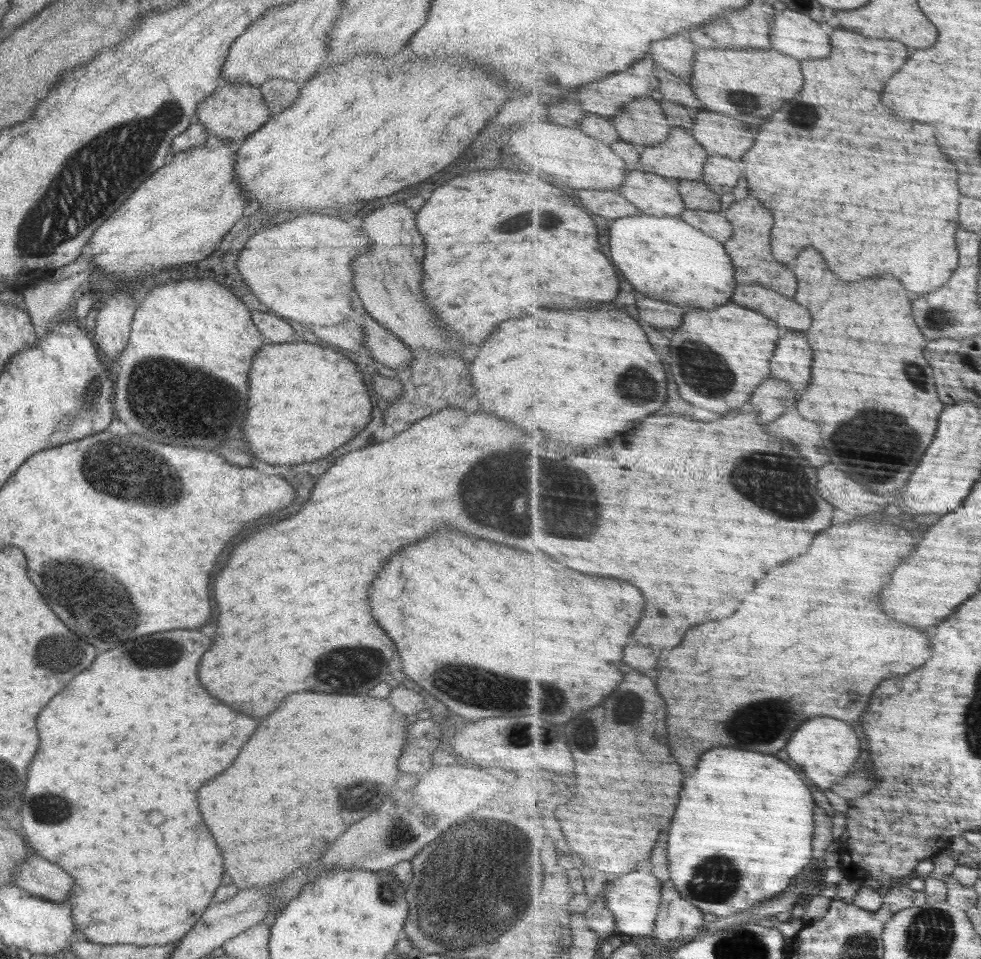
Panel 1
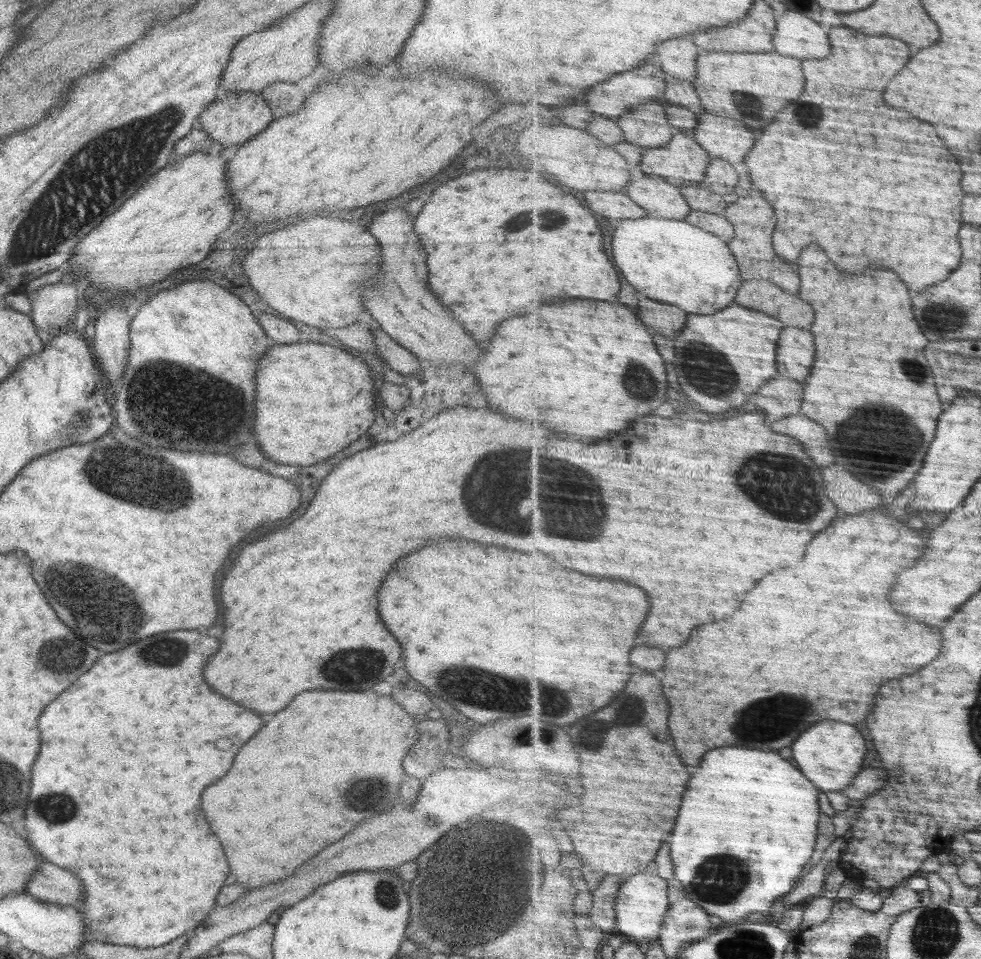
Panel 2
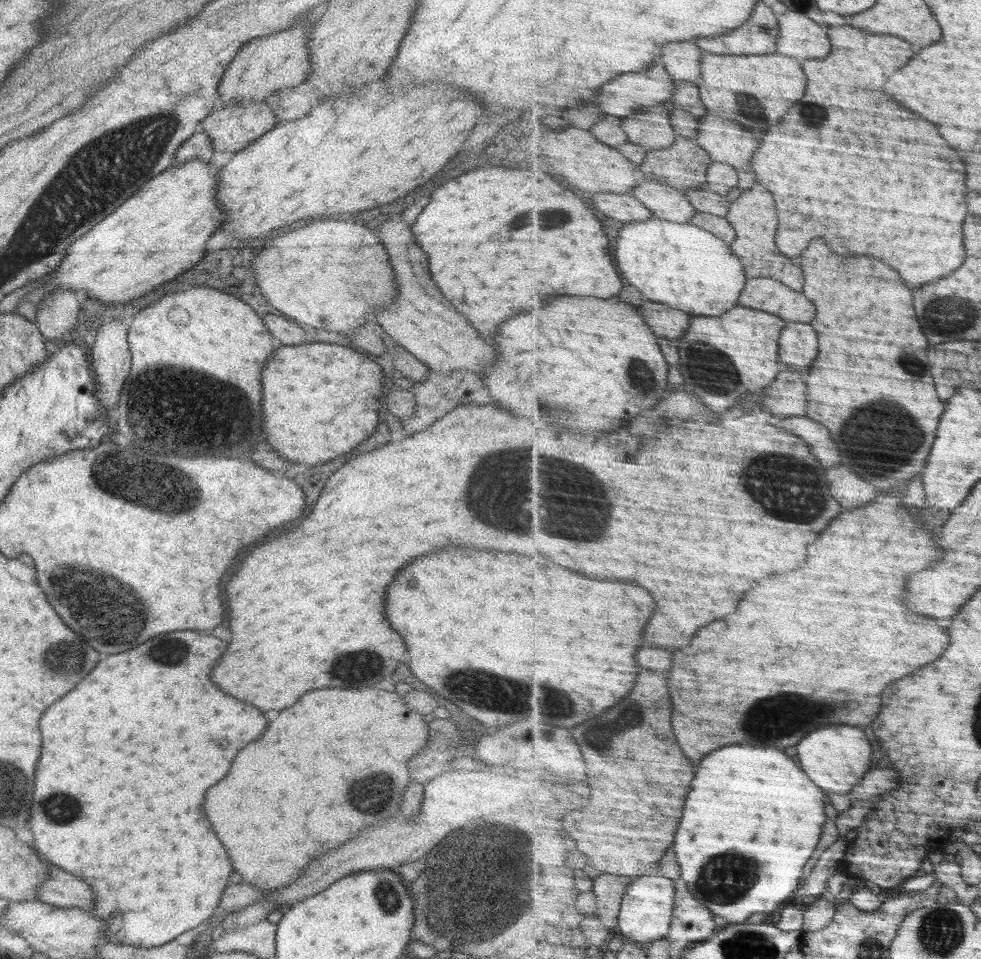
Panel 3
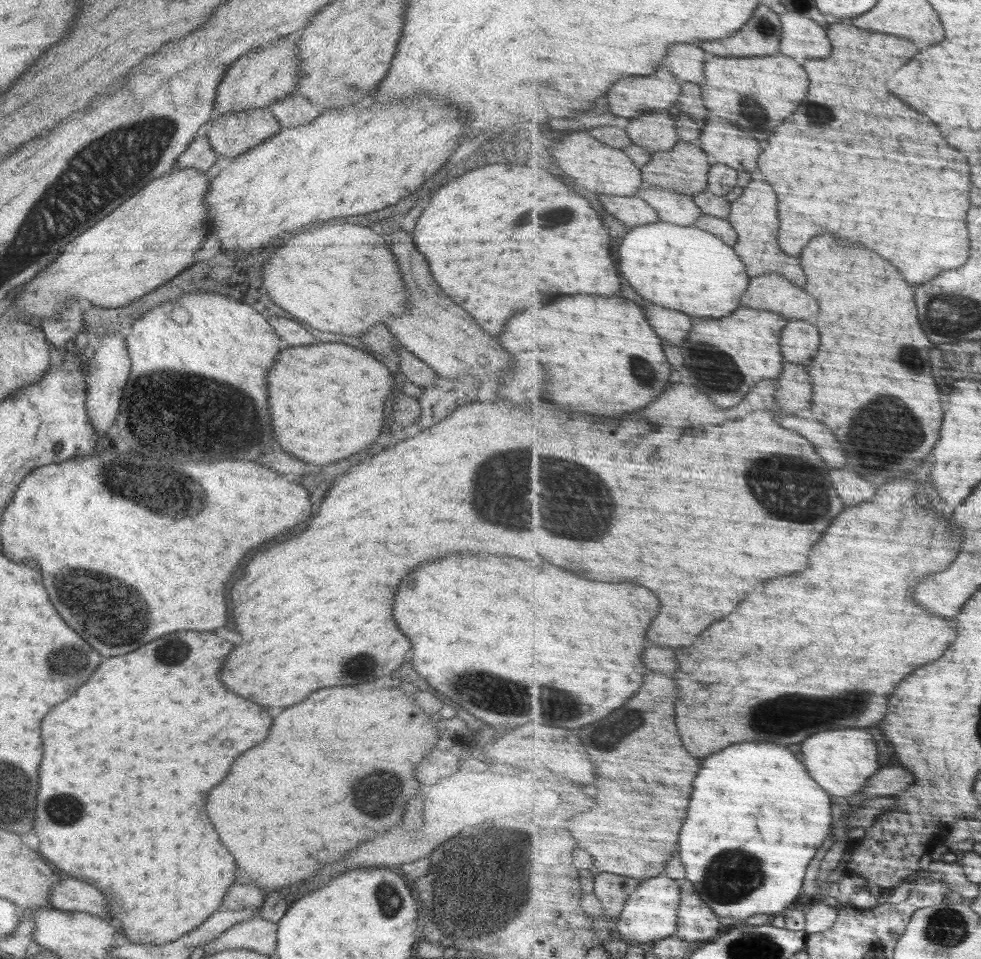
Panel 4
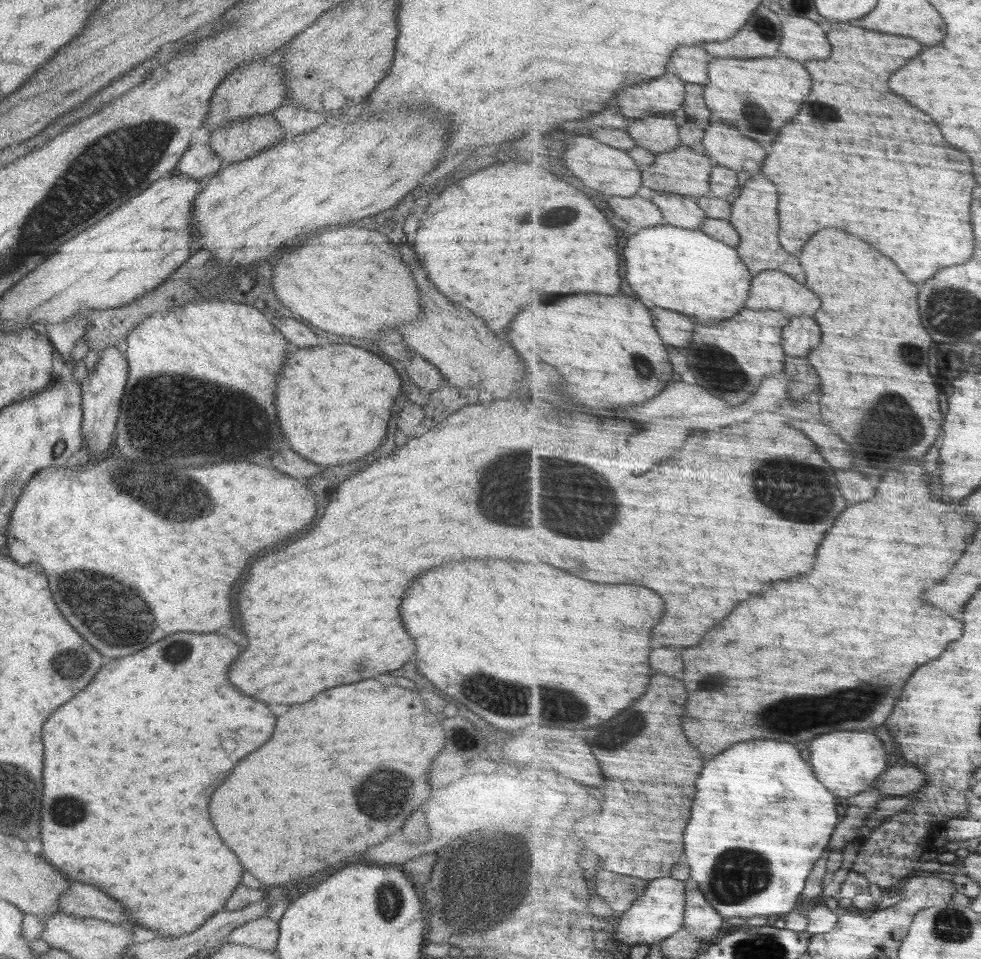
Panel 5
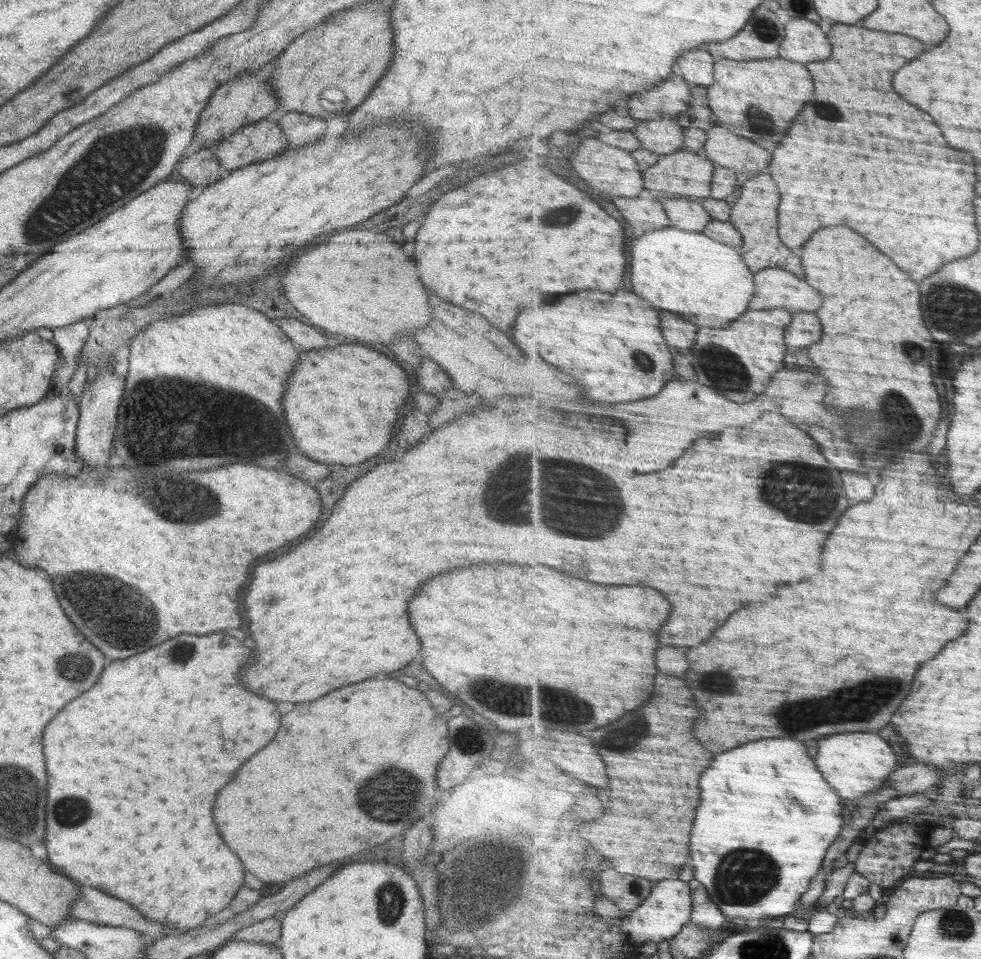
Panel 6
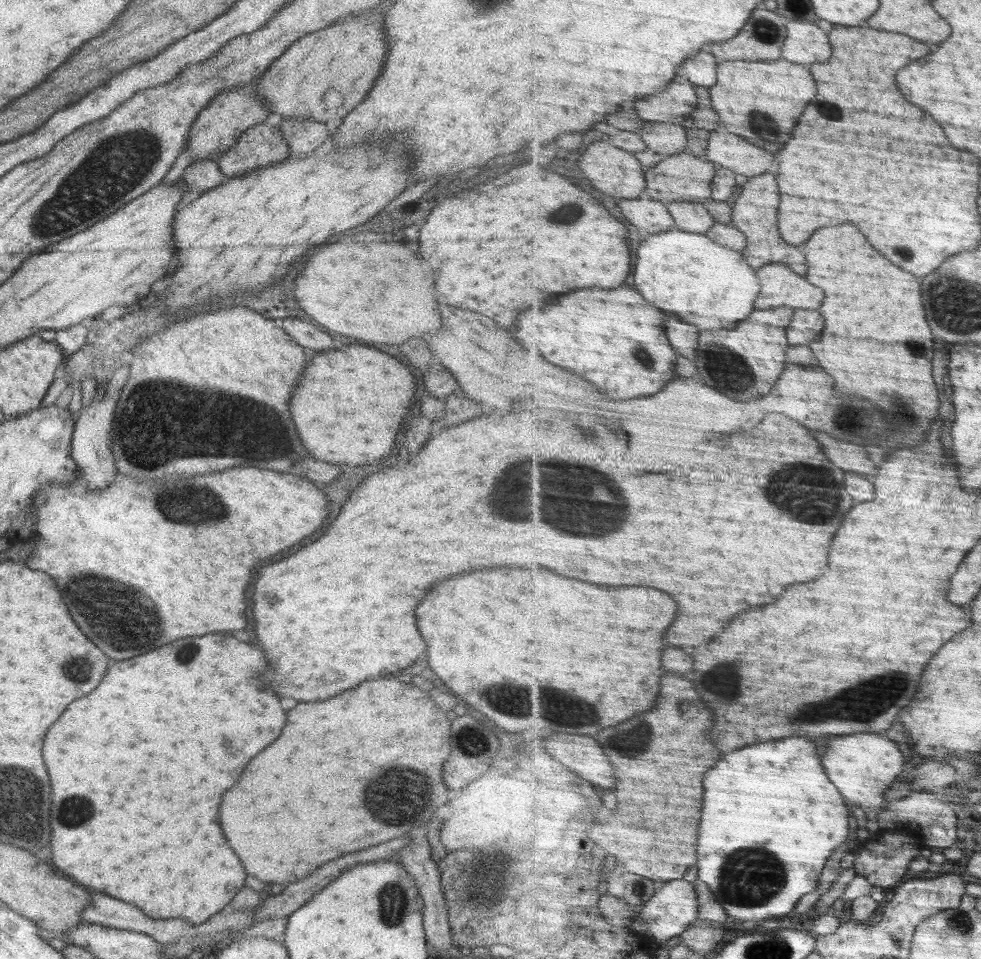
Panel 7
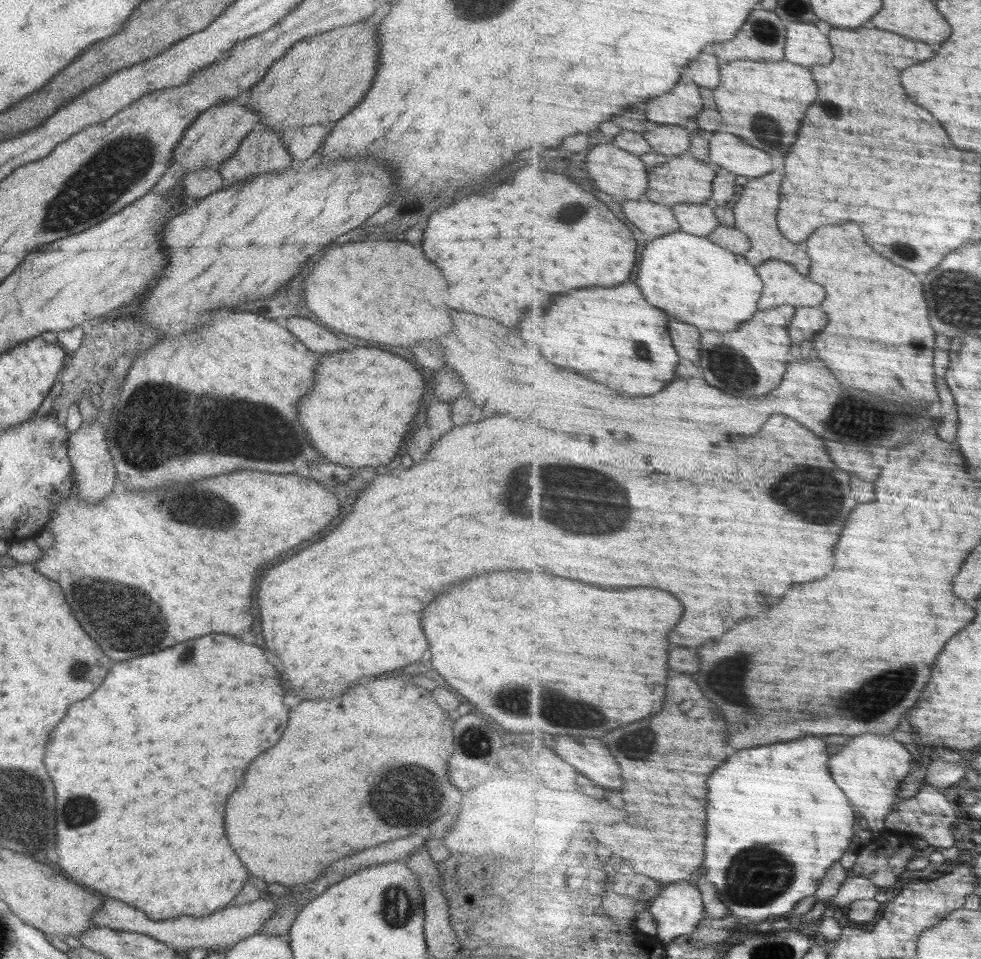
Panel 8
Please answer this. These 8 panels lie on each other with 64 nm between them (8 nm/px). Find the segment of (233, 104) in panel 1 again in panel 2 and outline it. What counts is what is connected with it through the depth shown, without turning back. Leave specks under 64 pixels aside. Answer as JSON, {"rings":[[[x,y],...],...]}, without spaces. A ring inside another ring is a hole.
{"rings":[[[226,91],[221,92],[216,100],[208,103],[208,107],[200,113],[198,124],[206,131],[211,140],[217,140],[226,147],[233,144],[242,146],[250,139],[264,131],[274,119],[273,112],[261,93],[254,91]]]}

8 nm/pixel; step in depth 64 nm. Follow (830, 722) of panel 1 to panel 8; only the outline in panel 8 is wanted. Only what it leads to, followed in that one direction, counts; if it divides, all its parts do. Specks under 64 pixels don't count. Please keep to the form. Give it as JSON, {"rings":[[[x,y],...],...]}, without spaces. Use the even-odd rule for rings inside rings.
{"rings":[[[868,733],[852,738],[836,756],[832,756],[832,774],[864,814],[870,831],[880,834],[886,828],[888,814],[898,805],[898,791],[912,773],[912,762],[914,758],[910,750],[894,740],[894,736],[888,738],[888,735]]]}

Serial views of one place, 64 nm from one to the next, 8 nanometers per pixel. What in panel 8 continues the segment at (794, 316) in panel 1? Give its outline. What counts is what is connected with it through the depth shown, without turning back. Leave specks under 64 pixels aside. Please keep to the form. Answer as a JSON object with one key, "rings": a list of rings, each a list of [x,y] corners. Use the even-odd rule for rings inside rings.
{"rings":[[[772,259],[758,269],[765,282],[759,310],[788,304],[796,307],[820,306],[828,296],[828,290],[824,286],[800,274],[798,269],[786,260]]]}

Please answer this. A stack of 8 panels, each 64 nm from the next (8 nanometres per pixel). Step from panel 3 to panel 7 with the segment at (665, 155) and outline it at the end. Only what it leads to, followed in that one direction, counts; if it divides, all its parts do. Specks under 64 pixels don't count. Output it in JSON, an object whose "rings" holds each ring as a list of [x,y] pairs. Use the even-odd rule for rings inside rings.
{"rings":[[[684,152],[668,157],[664,162],[647,170],[648,186],[651,198],[660,199],[667,204],[672,201],[700,201],[712,199],[713,182],[716,180],[718,165],[706,158]]]}

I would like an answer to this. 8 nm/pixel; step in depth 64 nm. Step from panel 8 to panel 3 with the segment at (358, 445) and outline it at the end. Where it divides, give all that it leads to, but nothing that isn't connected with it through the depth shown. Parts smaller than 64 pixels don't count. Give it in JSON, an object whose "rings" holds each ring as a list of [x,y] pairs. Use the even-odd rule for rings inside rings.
{"rings":[[[304,342],[299,345],[276,344],[274,354],[262,368],[262,430],[272,450],[292,464],[318,466],[364,442],[378,424],[378,396],[382,396],[380,368],[376,362],[358,354],[356,349],[335,343]]]}

